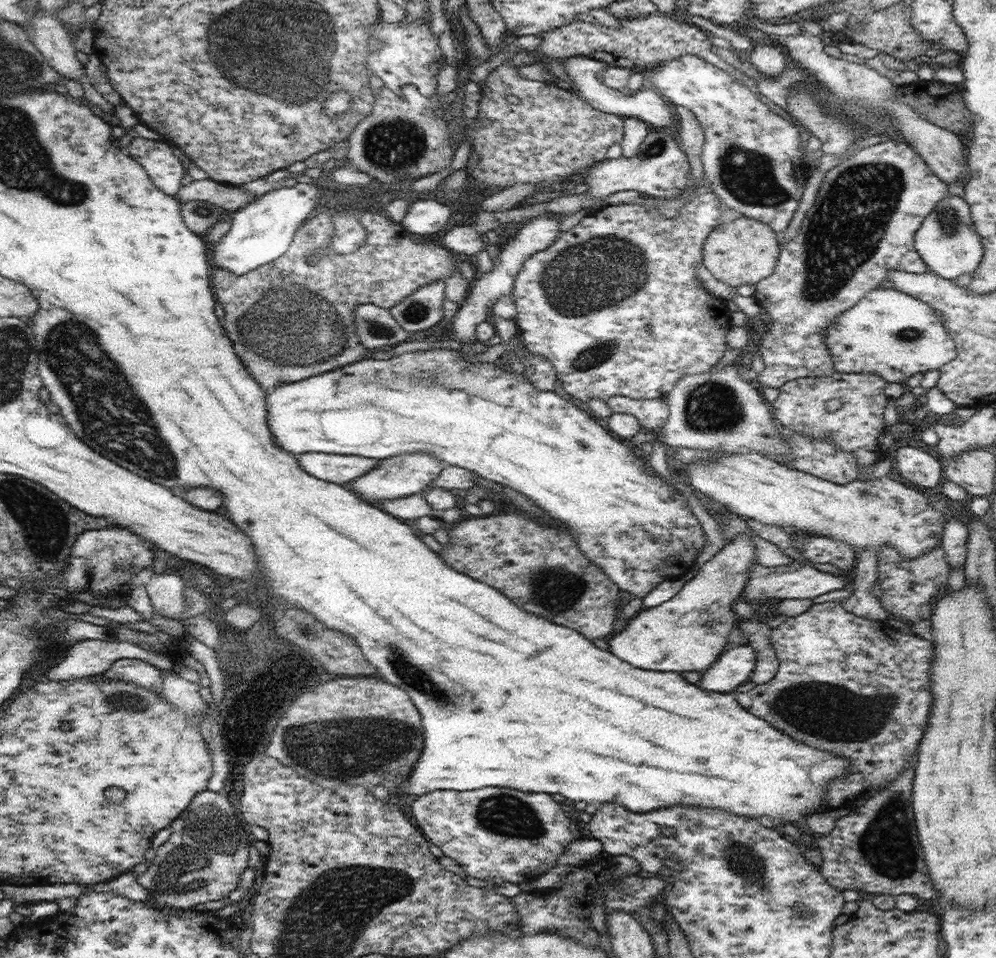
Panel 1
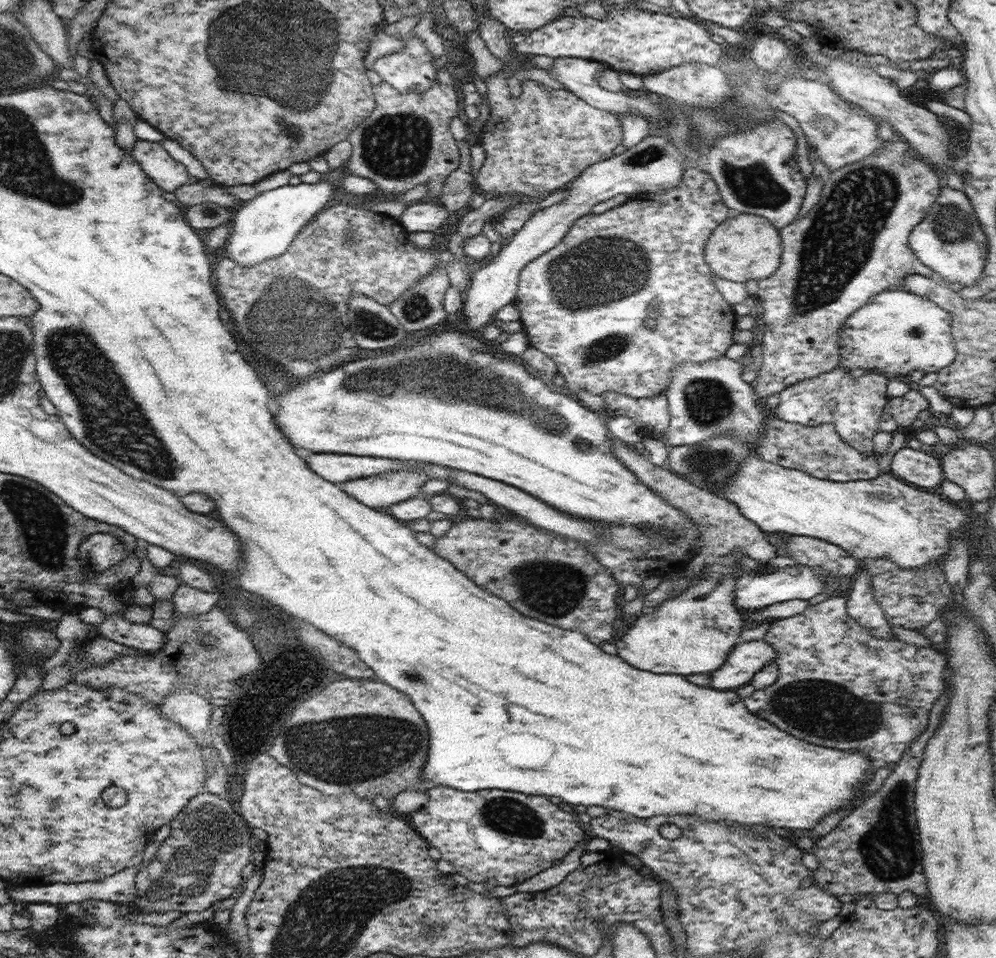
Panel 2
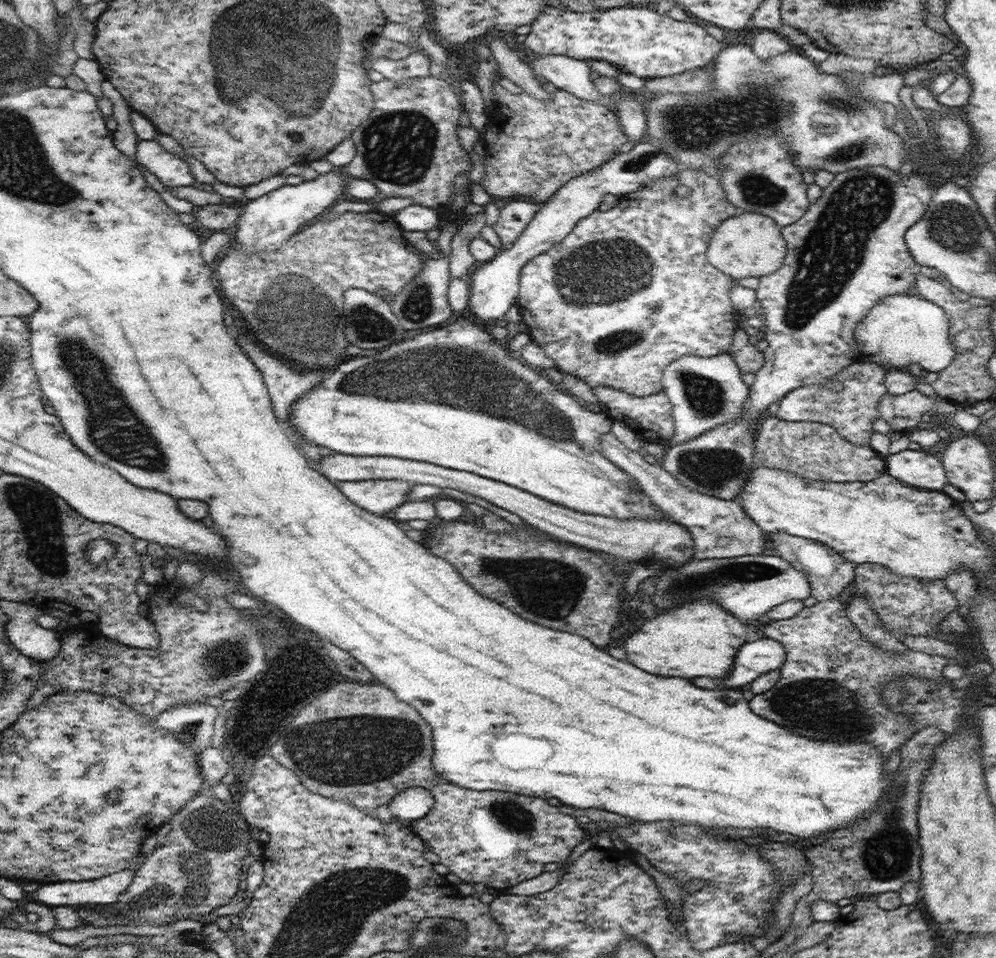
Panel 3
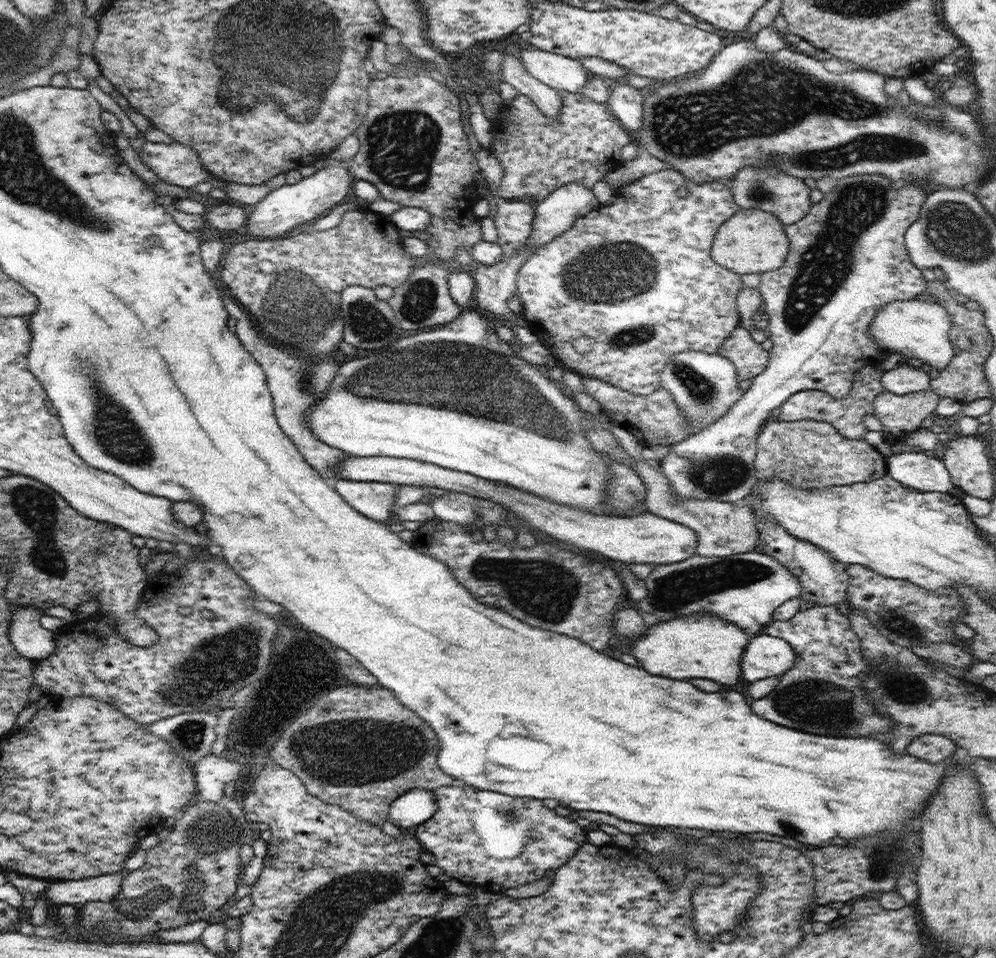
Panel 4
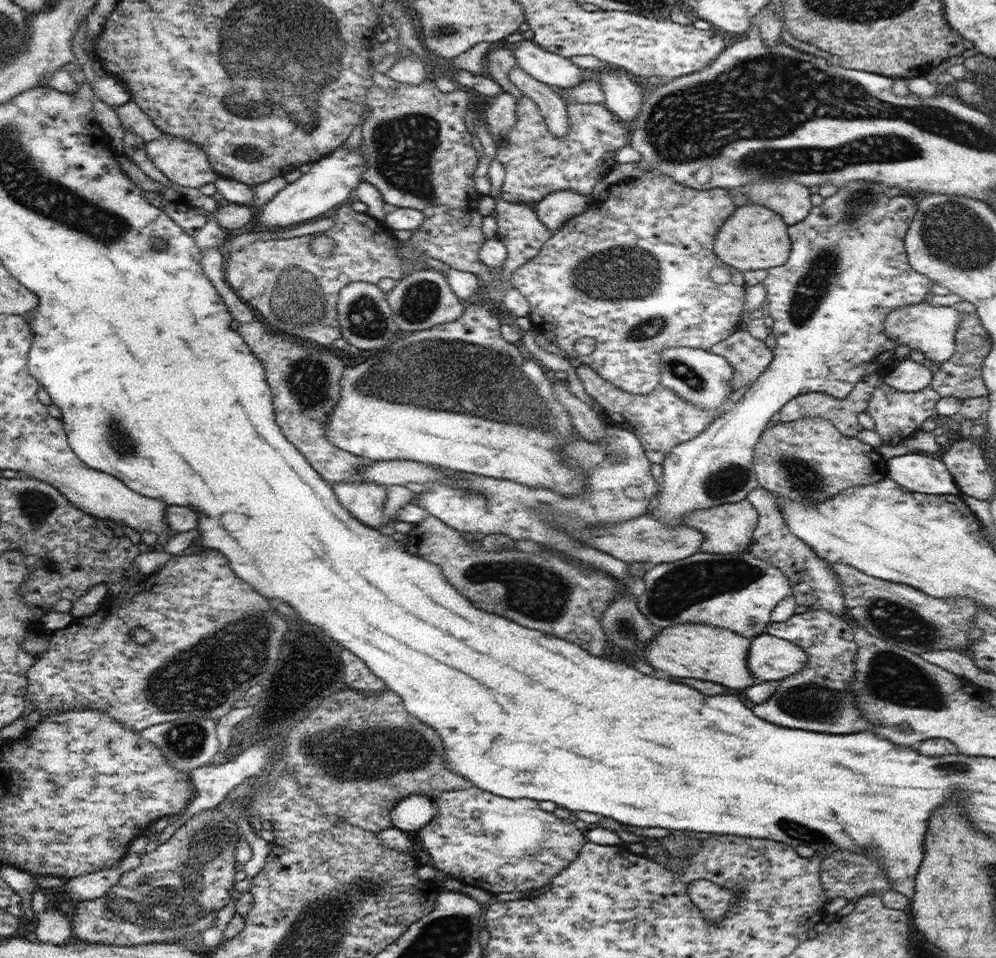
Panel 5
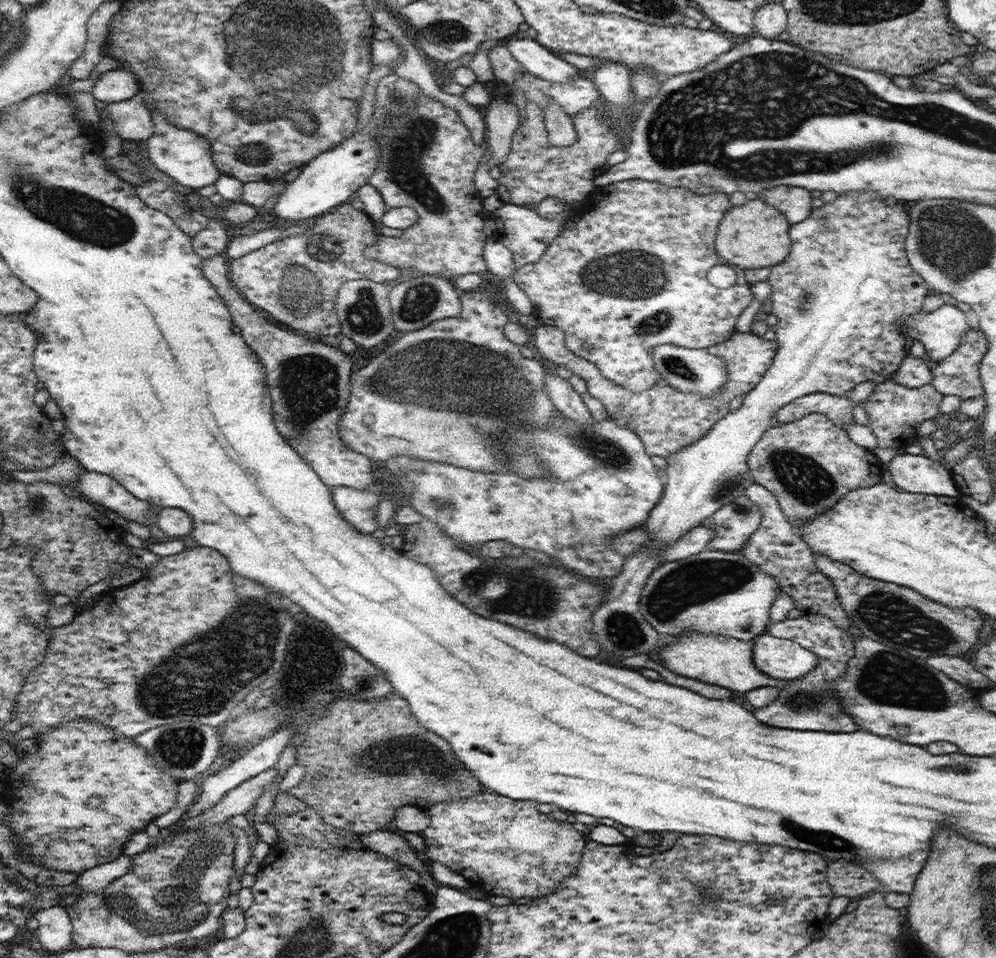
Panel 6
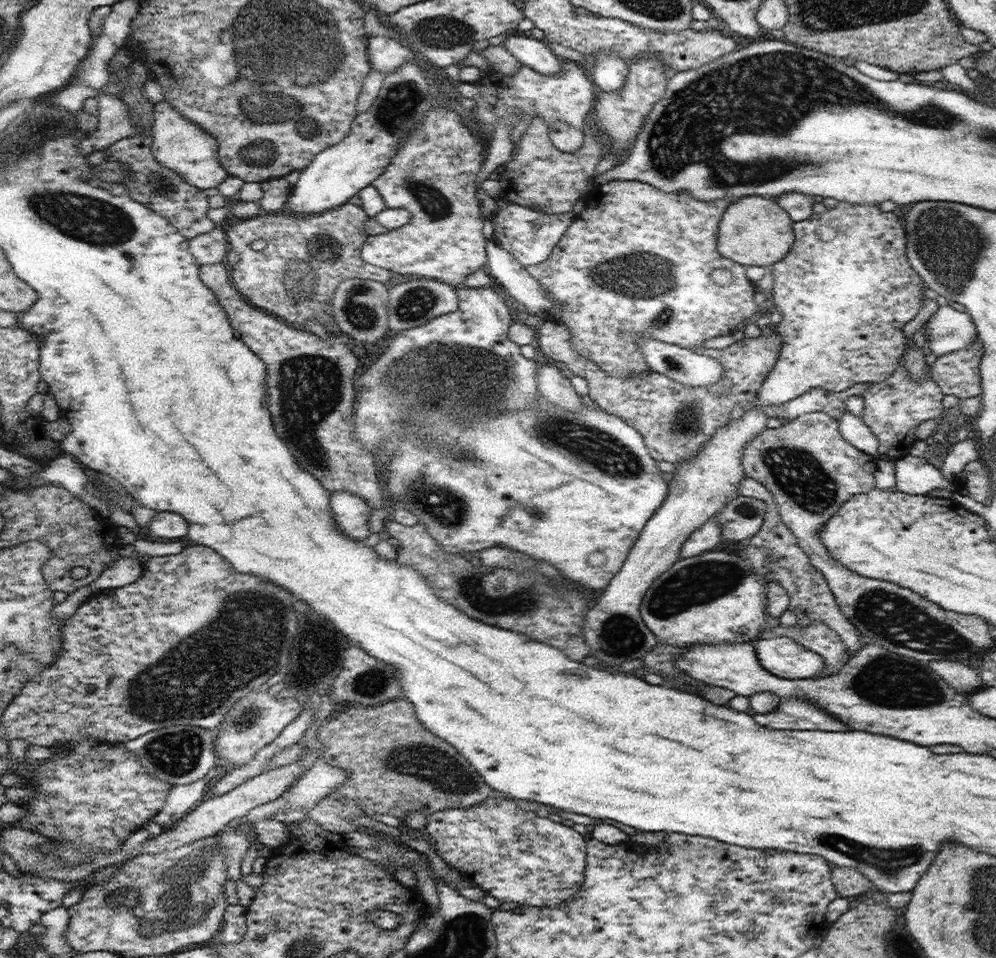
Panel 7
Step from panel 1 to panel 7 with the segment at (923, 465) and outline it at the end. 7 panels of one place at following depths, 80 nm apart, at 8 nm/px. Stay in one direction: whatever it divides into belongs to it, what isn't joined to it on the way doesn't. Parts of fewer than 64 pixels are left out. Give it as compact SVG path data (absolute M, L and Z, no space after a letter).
M910 453L895 461L895 477L899 492L912 495L927 495L934 490L946 490L954 494L952 481L944 479L940 469L928 462L927 457L912 456Z

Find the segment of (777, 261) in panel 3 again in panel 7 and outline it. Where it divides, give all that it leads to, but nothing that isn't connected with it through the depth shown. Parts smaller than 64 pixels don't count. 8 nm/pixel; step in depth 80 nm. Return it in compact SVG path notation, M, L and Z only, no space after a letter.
M760 195L742 197L731 203L719 224L718 252L734 264L748 266L773 266L787 255L794 244L793 220L772 198Z

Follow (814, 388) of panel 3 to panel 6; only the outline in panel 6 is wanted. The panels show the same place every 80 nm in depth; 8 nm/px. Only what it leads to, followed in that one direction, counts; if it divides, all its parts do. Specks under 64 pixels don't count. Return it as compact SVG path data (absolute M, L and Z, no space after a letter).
M866 380L840 396L827 392L800 396L777 410L775 423L793 422L807 414L818 413L825 414L837 427L845 428L853 421L854 406L864 404L874 387L874 381Z

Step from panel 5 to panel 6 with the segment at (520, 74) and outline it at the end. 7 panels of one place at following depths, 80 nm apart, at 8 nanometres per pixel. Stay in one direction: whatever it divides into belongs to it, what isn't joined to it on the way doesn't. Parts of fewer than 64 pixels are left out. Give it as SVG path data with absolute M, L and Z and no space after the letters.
M551 100L544 110L545 127L552 145L568 147L577 139L573 120L564 112L560 104Z

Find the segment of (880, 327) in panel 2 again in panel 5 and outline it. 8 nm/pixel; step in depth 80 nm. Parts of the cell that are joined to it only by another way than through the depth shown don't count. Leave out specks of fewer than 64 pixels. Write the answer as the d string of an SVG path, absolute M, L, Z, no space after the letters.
M930 303L909 304L890 312L886 317L885 331L889 339L899 345L920 349L936 365L946 362L955 351L955 334L961 324L962 312L956 306L933 306Z

